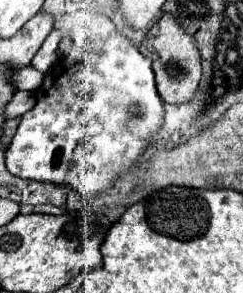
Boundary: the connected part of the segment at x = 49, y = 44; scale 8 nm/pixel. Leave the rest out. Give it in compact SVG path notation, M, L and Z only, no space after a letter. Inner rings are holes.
M53 30L51 36L45 40L45 44L41 46L41 50L37 52L37 56L33 58L31 66L37 68L40 72L49 72L51 68L54 68L57 64L57 46L61 42L61 32L59 30Z

